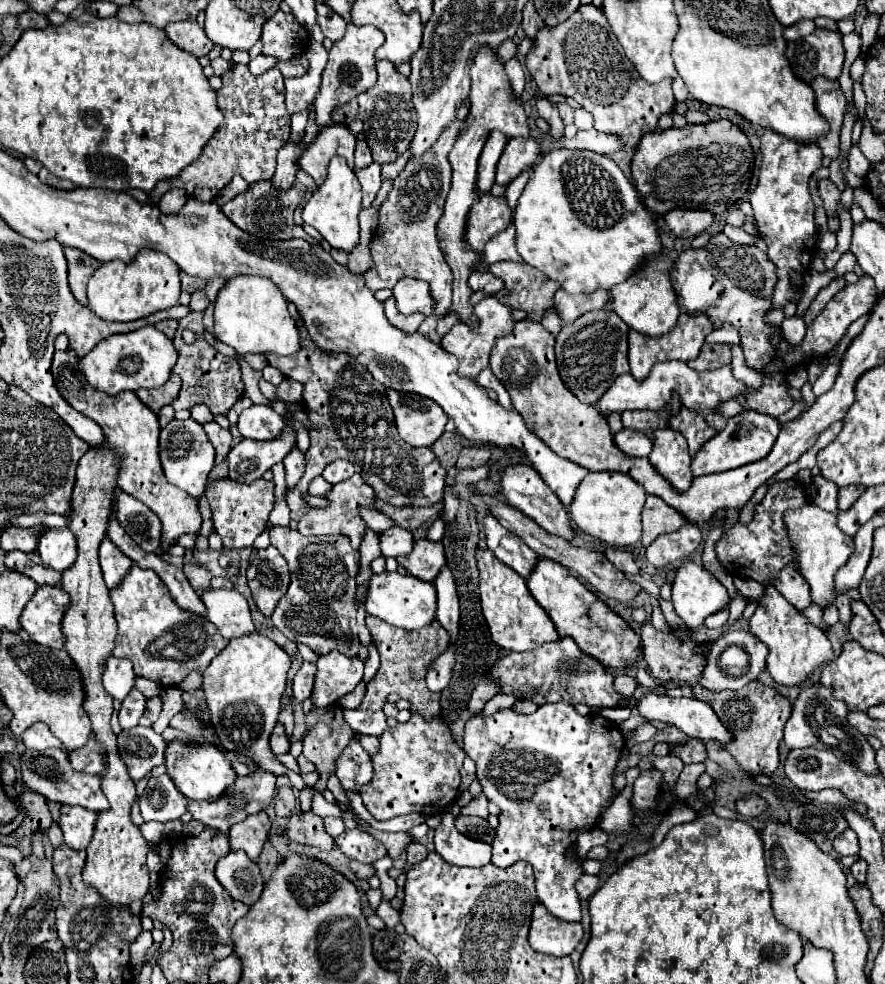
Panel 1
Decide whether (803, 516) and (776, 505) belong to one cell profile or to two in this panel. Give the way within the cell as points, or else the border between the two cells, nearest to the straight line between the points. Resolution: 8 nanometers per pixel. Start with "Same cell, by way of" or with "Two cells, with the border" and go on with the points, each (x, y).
Two cells, with the border (809, 502), (797, 509), (788, 509), (784, 515), (784, 523), (787, 525), (789, 538), (797, 553), (795, 560), (801, 571)

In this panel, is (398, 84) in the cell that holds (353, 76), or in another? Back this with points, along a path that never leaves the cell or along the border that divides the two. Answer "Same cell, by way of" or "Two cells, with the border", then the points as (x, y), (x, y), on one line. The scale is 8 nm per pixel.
Two cells, with the border (333, 124), (331, 114), (335, 111), (336, 107), (349, 103), (360, 93), (371, 89), (376, 84), (377, 61)

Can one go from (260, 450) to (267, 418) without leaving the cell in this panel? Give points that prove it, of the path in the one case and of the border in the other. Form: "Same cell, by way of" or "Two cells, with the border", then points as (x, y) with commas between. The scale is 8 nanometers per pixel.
Two cells, with the border (245, 438), (257, 440), (270, 440), (276, 438), (281, 433), (281, 428), (284, 428), (285, 421), (283, 420), (283, 417)

